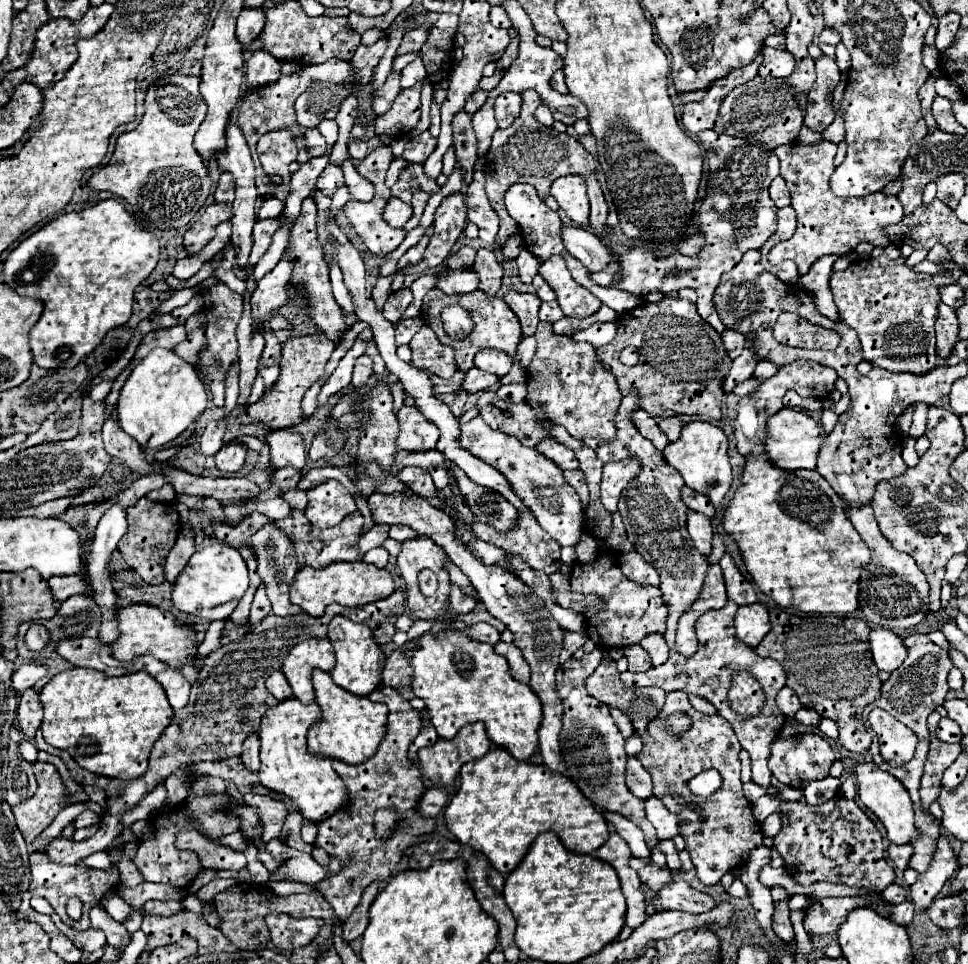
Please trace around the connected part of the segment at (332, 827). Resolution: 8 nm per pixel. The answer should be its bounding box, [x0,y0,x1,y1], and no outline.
[315,688,437,920]

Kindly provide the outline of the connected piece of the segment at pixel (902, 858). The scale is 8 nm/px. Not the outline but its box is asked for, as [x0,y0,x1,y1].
[889,844,913,870]

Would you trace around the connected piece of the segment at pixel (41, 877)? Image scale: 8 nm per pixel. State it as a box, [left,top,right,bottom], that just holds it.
[29,834,121,930]

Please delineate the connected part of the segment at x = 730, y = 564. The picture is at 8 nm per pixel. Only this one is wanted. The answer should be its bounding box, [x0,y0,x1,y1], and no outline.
[719,554,757,606]

